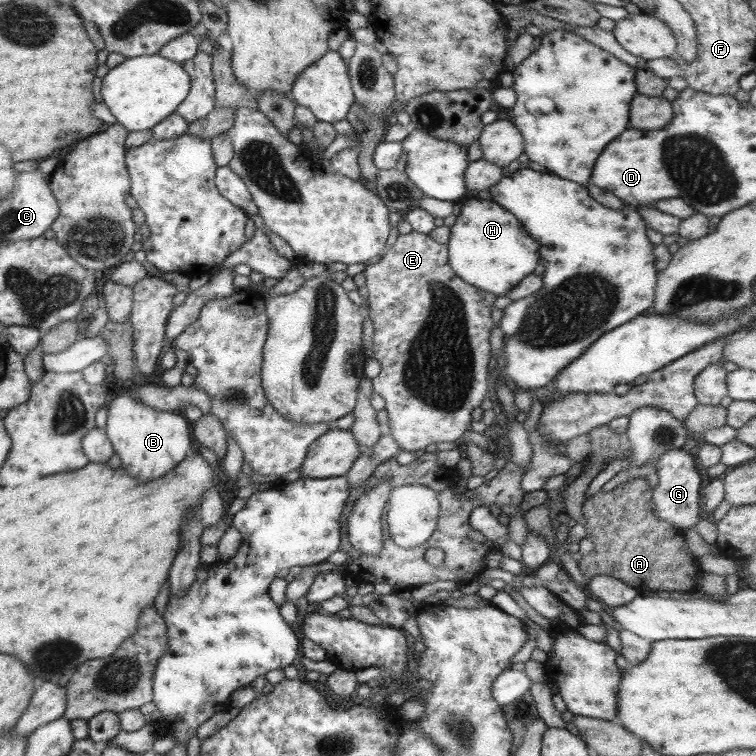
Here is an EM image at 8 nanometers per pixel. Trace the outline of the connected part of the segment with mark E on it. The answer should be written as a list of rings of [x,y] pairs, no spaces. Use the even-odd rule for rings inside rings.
[[[411,231],[410,234],[402,234],[398,236],[398,241],[388,251],[385,251],[382,258],[376,264],[368,265],[363,272],[366,278],[366,288],[368,289],[368,307],[366,311],[370,320],[374,325],[374,358],[380,362],[382,371],[379,376],[372,379],[374,393],[378,393],[385,400],[385,409],[388,413],[390,431],[396,442],[400,445],[402,451],[414,452],[415,450],[425,449],[428,444],[437,444],[443,442],[456,442],[458,438],[465,437],[466,431],[471,428],[472,410],[478,408],[486,394],[488,394],[488,365],[491,354],[491,334],[494,326],[492,320],[492,311],[494,309],[494,301],[497,297],[495,294],[479,290],[476,286],[471,286],[461,280],[448,263],[447,245],[439,244],[432,240],[429,235],[420,234]]]

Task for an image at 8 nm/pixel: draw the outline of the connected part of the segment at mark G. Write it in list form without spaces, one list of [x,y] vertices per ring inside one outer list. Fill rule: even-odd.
[[[684,449],[669,450],[664,453],[655,465],[657,466],[657,474],[659,476],[658,487],[653,489],[653,501],[657,506],[658,516],[676,526],[681,530],[694,527],[705,518],[705,514],[701,510],[700,488],[702,488],[702,480],[700,473],[694,463],[694,458],[688,451]]]

